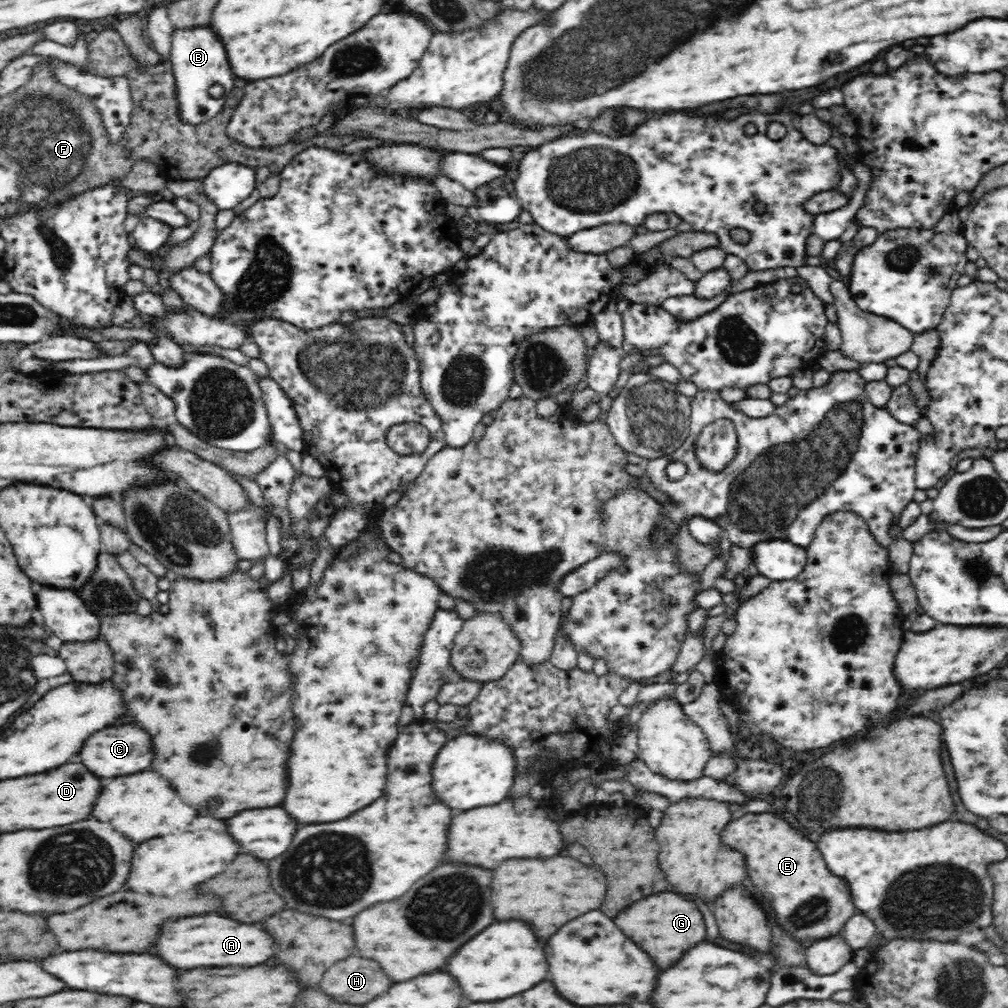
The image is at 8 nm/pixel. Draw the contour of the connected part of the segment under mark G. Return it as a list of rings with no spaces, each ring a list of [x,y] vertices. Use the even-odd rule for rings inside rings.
[[[660,892],[654,896],[648,896],[636,904],[632,904],[628,910],[620,912],[614,922],[618,928],[634,940],[644,952],[652,956],[656,966],[670,966],[686,946],[694,946],[694,942],[702,942],[706,928],[704,928],[704,918],[698,906],[690,902],[688,898],[682,898],[682,894],[672,894],[672,892]]]

